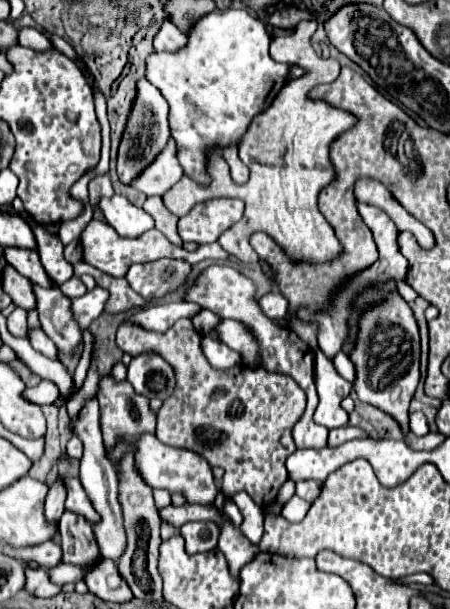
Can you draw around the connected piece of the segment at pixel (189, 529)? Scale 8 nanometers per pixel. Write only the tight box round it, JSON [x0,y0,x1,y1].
[180,520,220,554]

